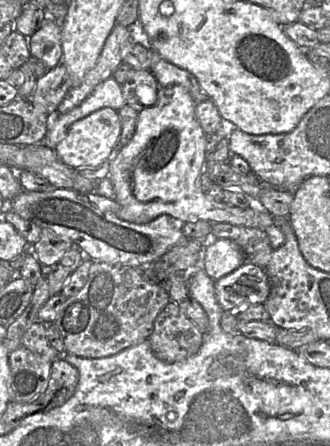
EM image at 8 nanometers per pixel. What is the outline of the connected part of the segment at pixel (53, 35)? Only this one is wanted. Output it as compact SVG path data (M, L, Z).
M47 16L40 28L28 38L32 57L40 59L50 69L62 63L61 25Z

